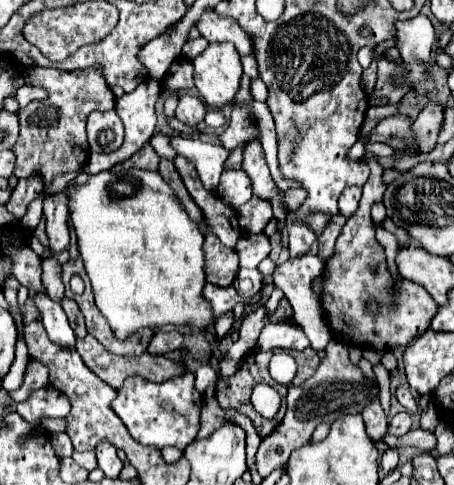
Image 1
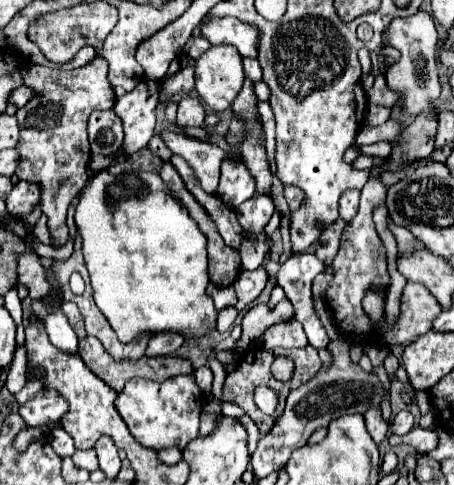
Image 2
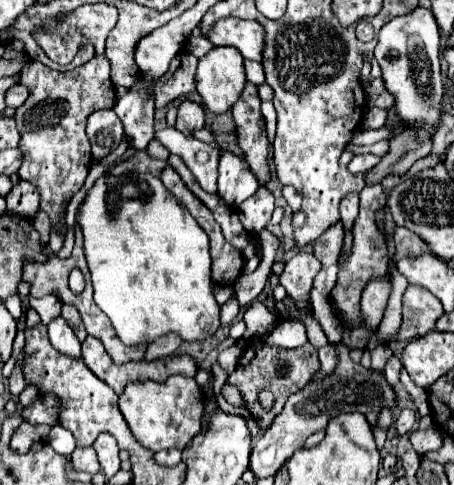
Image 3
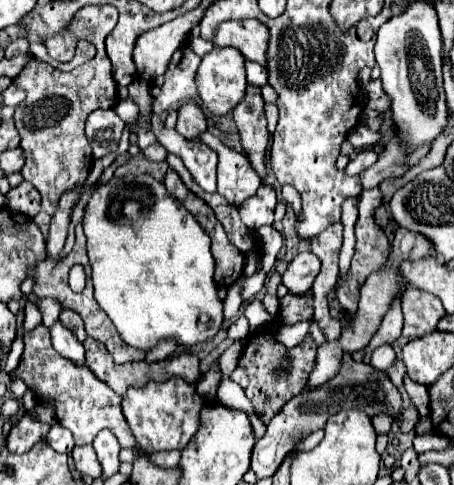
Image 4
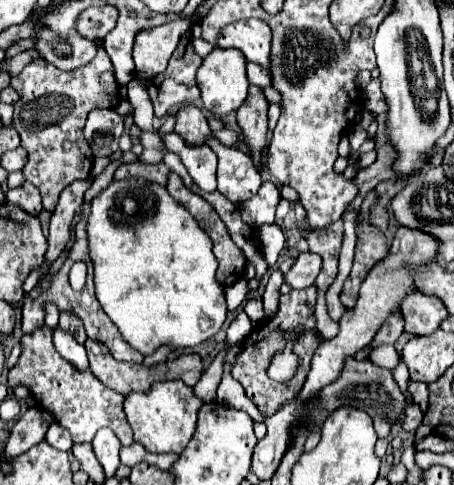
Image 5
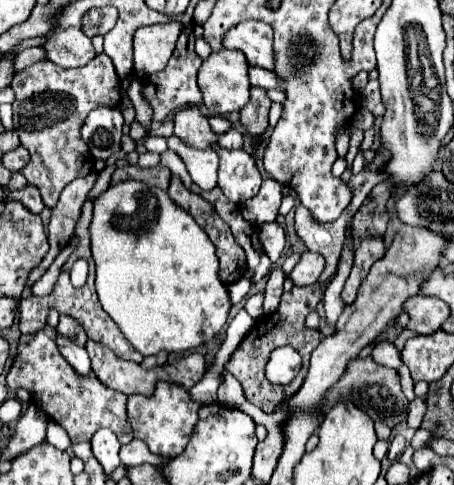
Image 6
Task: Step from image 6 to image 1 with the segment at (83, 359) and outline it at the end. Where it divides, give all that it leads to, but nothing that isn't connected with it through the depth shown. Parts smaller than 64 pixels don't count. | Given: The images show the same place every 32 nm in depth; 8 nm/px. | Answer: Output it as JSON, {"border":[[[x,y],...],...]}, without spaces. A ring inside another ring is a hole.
{"border":[[[38,294],[34,298],[36,306],[40,308],[40,314],[42,314],[42,324],[48,332],[48,338],[58,344],[60,348],[68,348],[68,350],[74,350],[76,346],[76,334],[74,330],[70,328],[68,324],[68,318],[62,310],[62,306],[54,300],[48,298],[48,294]]]}

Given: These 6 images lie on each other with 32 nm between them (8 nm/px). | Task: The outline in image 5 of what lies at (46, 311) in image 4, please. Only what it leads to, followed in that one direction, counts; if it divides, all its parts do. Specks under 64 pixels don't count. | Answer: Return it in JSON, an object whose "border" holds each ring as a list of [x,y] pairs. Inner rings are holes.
{"border":[[[47,302],[45,304],[45,325],[51,328],[55,328],[58,325],[60,312],[55,304]]]}

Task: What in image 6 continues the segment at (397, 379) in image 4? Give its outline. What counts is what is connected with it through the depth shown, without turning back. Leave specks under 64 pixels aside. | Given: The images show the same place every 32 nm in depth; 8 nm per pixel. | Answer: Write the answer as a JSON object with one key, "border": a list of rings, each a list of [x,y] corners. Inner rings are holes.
{"border":[[[406,365],[400,366],[400,368],[397,369],[398,374],[400,374],[400,383],[402,386],[402,390],[404,392],[404,395],[406,398],[408,398],[408,401],[412,402],[415,398],[414,393],[414,381],[410,376],[410,371],[407,368]]]}

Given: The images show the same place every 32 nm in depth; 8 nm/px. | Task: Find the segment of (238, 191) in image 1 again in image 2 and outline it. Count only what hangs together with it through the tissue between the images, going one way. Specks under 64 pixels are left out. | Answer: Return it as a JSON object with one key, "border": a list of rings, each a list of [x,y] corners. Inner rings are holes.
{"border":[[[226,156],[220,168],[218,184],[218,196],[224,200],[224,204],[228,204],[230,208],[238,208],[244,200],[252,198],[254,192],[256,182],[252,180],[246,164],[242,164],[242,160],[236,160],[236,164],[232,164],[232,156]]]}

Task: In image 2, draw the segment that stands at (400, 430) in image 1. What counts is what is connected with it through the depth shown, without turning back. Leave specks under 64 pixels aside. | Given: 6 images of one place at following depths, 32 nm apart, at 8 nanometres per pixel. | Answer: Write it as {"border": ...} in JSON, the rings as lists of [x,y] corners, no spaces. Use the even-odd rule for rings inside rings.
{"border":[[[402,410],[394,420],[392,420],[392,432],[398,436],[404,436],[412,430],[414,426],[414,416],[410,410]]]}

